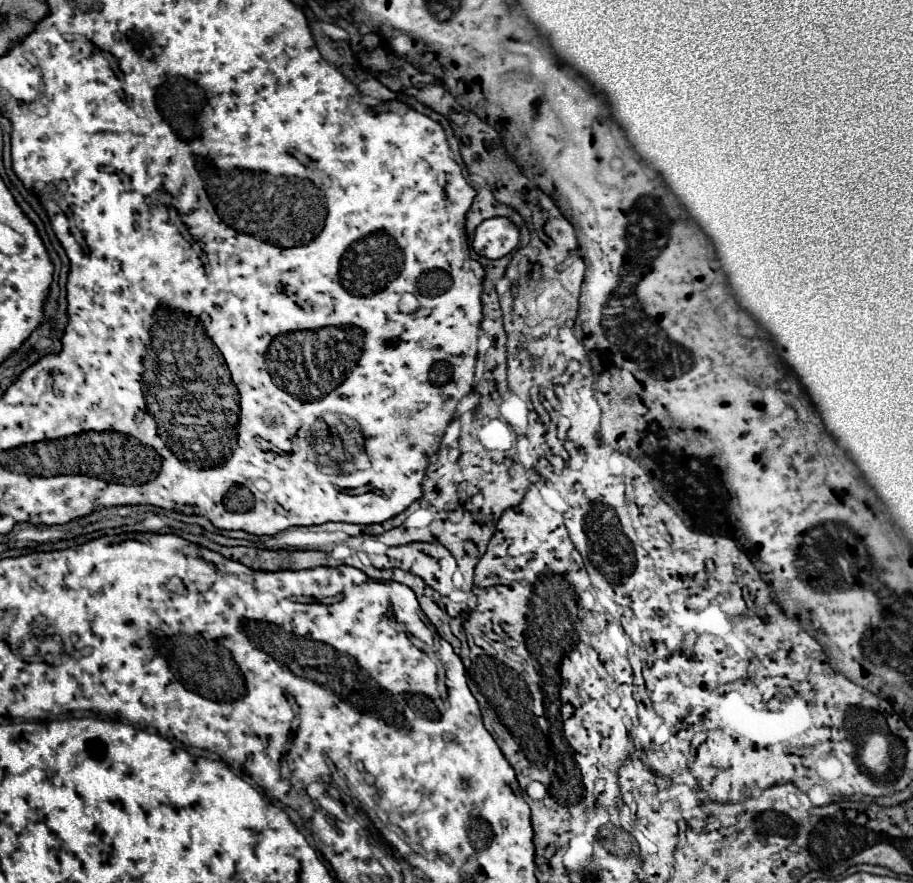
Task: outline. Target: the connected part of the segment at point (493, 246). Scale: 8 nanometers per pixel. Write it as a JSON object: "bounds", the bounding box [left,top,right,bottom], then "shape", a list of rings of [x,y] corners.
{"bounds":[473,218,519,260],"shape":[[[509,218],[483,220],[473,236],[473,250],[479,256],[497,260],[509,254],[519,244],[519,230]]]}

